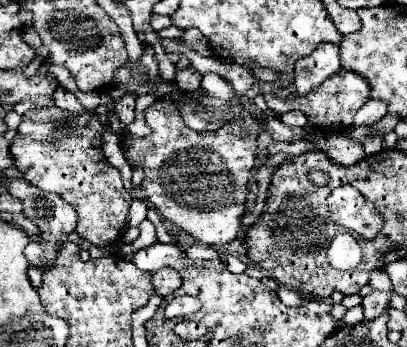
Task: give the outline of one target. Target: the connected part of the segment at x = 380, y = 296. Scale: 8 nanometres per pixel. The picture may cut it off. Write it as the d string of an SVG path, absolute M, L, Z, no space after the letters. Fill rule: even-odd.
M373 291L371 295L367 295L361 303L363 313L365 313L365 321L371 321L371 319L379 317L387 309L389 299L391 299L391 291Z

